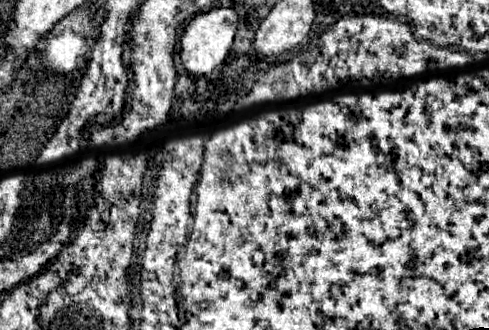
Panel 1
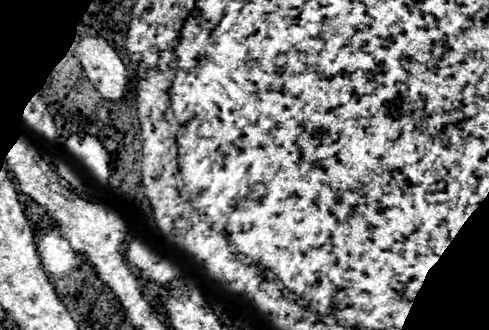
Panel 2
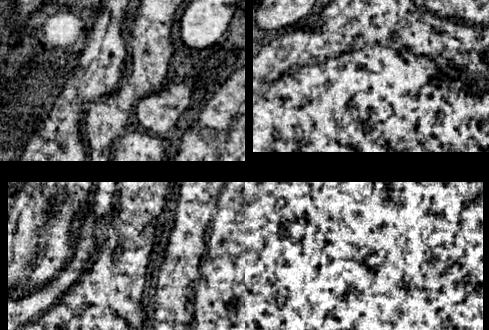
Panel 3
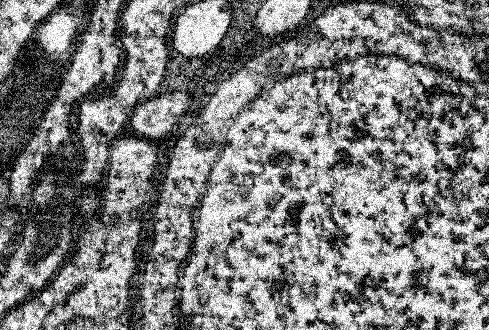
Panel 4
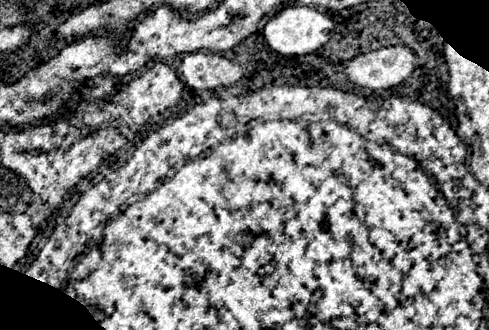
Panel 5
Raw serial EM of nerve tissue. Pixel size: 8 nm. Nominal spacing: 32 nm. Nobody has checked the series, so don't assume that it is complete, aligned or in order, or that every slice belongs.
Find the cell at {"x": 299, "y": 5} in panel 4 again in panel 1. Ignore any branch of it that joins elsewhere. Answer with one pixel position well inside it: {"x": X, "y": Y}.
{"x": 290, "y": 23}

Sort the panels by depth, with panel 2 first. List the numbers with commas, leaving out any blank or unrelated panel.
2, 5, 4, 1, 3

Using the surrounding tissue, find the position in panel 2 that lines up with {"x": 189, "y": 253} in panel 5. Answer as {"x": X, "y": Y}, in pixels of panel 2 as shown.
{"x": 333, "y": 211}

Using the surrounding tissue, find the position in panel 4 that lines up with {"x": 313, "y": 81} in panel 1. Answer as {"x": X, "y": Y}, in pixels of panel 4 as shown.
{"x": 308, "y": 62}

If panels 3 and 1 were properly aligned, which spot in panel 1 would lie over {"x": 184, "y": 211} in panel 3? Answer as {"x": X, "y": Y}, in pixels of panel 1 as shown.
{"x": 170, "y": 172}

